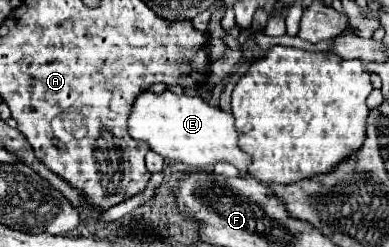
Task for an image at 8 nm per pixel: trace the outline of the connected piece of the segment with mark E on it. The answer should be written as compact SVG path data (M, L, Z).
M149 90L141 92L129 116L129 134L137 140L147 142L149 148L163 158L183 162L197 170L215 166L217 162L229 162L239 172L247 172L251 166L251 156L237 146L233 114L211 106L199 96L177 96L171 90L163 94L153 94Z

